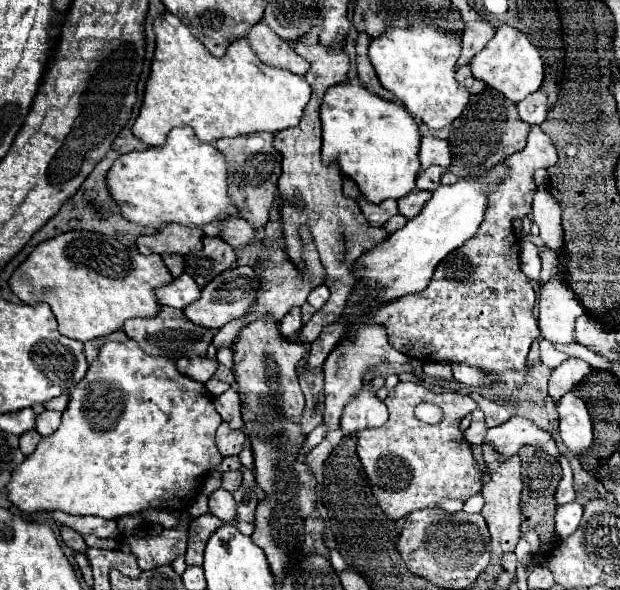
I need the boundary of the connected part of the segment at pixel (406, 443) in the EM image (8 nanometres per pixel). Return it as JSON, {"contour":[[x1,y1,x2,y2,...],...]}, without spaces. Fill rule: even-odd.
{"contour":[[398,382,384,402,390,410,388,422,378,428,358,430,356,452,372,494,390,520,406,518,420,508,436,508,438,502,446,498,466,502,480,494,484,472,474,462,472,448,460,430,462,418,478,408,470,396,458,392,434,394,422,384],[420,402,436,402,444,410,444,420,436,426,420,422,414,416,414,408]]}

